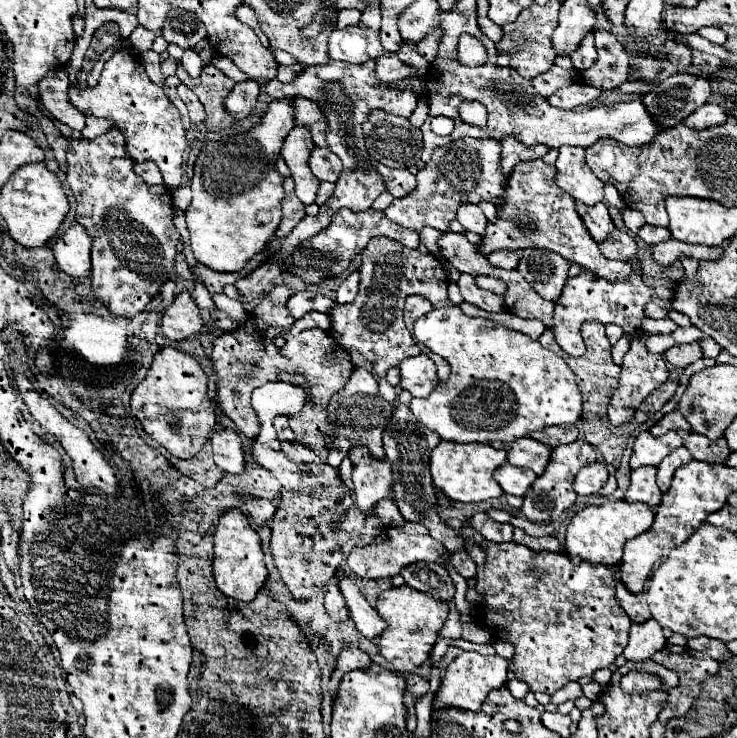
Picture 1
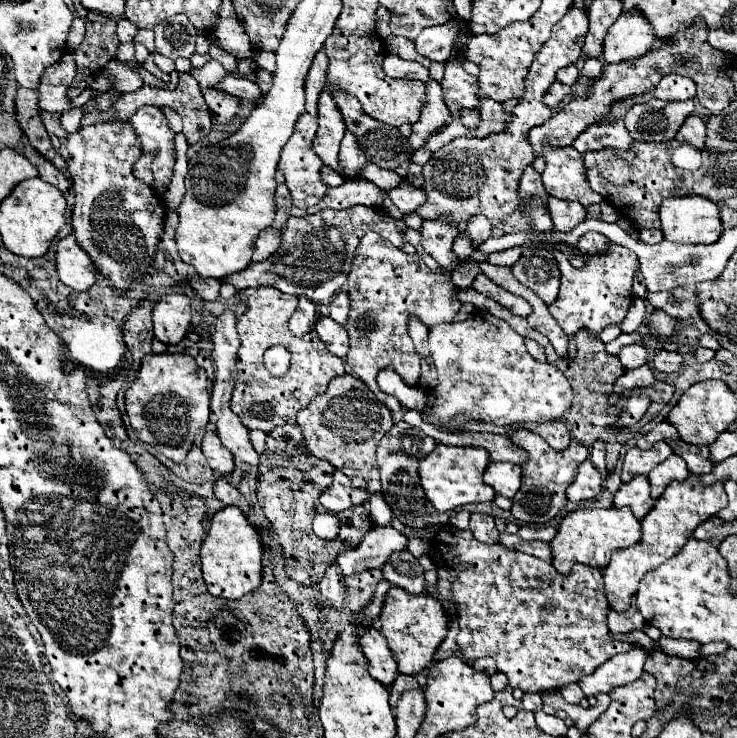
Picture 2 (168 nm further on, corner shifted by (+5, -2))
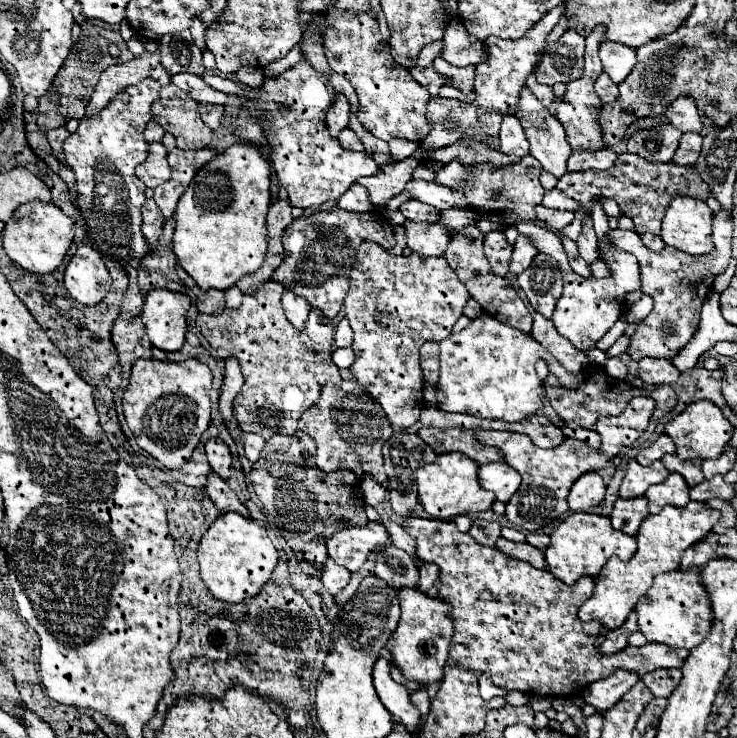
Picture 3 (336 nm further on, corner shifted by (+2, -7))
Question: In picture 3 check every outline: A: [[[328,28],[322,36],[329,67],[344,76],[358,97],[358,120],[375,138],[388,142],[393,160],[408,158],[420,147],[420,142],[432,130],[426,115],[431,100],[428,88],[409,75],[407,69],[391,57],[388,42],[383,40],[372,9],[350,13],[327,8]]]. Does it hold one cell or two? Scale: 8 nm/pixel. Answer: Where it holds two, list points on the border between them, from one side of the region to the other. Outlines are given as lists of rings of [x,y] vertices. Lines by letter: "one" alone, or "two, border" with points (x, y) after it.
A: two, border (388, 142), (393, 137), (406, 137), (419, 143)

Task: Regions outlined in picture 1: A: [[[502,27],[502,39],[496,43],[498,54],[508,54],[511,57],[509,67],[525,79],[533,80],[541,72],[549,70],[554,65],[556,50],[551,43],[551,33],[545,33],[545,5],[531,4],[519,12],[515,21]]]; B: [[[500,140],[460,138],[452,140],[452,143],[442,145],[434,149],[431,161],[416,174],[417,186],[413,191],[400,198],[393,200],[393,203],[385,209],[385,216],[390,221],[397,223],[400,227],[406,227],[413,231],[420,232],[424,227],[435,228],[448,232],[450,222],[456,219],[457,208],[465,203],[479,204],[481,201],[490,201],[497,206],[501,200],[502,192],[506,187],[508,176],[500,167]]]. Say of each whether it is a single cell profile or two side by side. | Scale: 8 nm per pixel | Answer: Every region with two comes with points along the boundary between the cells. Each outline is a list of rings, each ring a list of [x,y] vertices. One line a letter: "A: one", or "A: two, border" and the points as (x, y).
A: one
B: one

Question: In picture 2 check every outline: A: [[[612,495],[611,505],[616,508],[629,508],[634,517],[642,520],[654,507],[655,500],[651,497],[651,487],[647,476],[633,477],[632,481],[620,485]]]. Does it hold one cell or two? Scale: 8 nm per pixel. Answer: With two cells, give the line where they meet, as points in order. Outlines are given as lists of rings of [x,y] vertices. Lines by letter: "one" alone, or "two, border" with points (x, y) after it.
A: one

